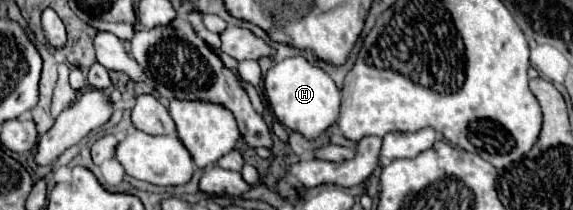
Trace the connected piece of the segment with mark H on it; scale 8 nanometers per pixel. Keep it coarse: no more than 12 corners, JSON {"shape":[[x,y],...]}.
{"shape":[[296,55],[270,67],[278,121],[318,137],[338,117],[332,77]]}

